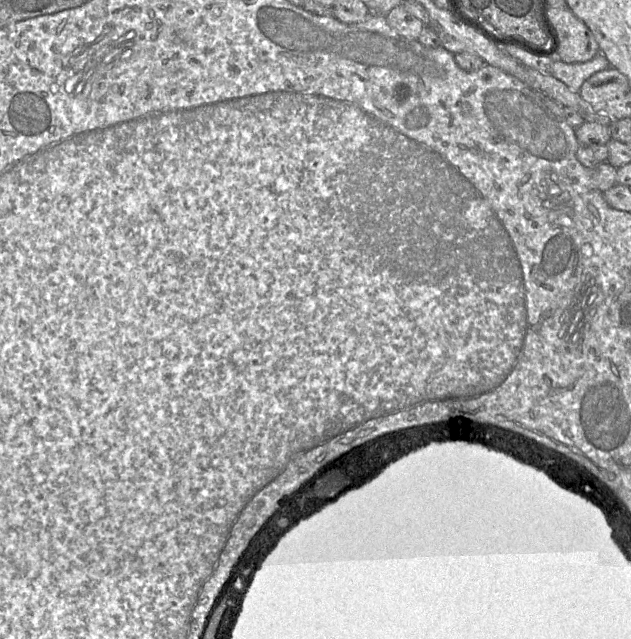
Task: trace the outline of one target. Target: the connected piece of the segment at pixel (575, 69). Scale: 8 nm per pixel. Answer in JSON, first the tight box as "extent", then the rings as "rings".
{"extent":[552,53,611,93],"rings":[[[599,53],[584,63],[565,63],[555,60],[552,75],[564,83],[571,91],[579,93],[583,82],[593,74],[610,68],[611,65],[604,54]]]}

